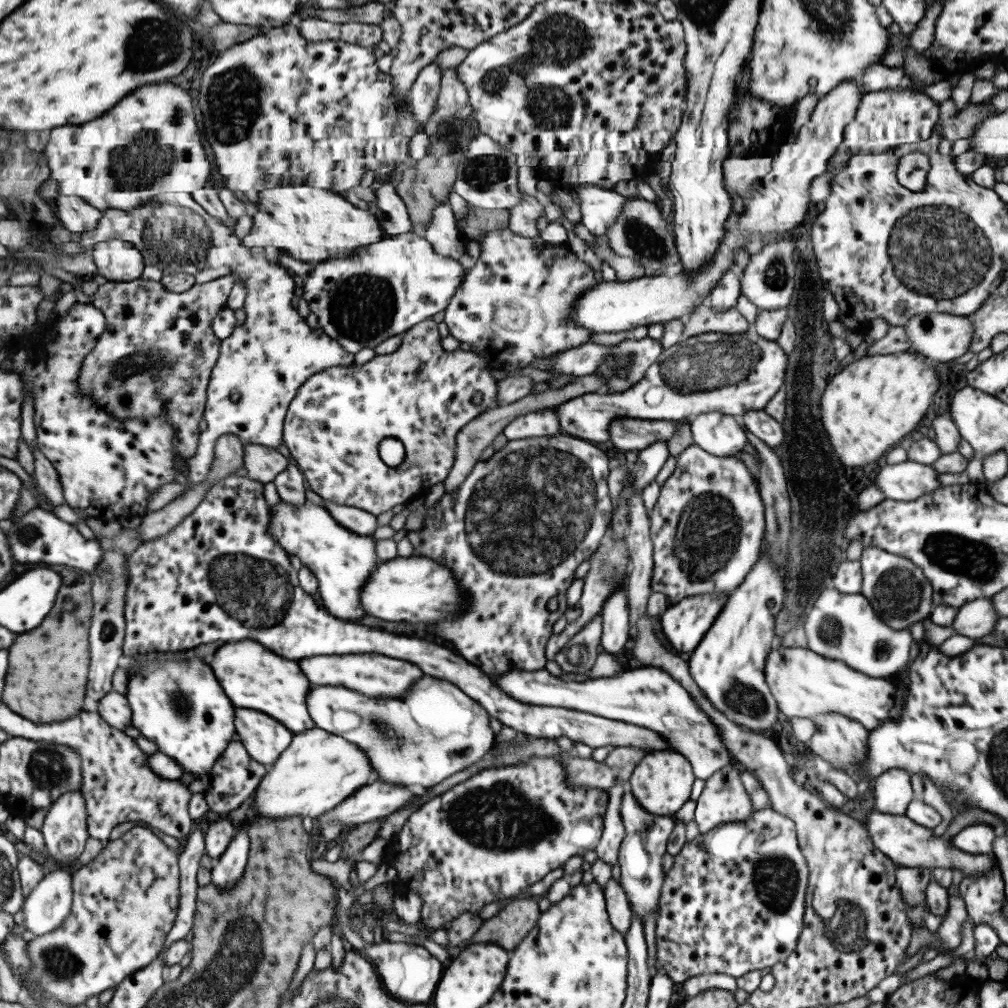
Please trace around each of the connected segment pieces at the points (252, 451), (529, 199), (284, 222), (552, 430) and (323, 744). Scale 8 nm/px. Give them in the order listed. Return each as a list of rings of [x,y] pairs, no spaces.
[[[244,446],[242,466],[247,470],[246,477],[262,484],[271,482],[276,474],[287,468],[291,462],[275,449],[265,446]]]
[[[523,195],[519,204],[508,208],[508,226],[515,234],[524,237],[537,237],[537,219],[544,216],[543,205],[536,196]]]
[[[275,185],[257,193],[256,212],[249,233],[240,243],[250,249],[274,246],[301,262],[320,263],[329,258],[351,257],[362,246],[385,238],[374,214],[351,205],[332,190],[309,185]]]
[[[545,407],[539,408],[537,412],[533,411],[517,416],[503,428],[501,433],[507,441],[513,440],[515,442],[523,438],[563,434],[553,411],[555,411],[555,407]]]
[[[320,728],[292,735],[289,746],[267,766],[253,794],[254,817],[282,819],[319,815],[335,808],[360,786],[374,780],[368,756],[352,742]]]

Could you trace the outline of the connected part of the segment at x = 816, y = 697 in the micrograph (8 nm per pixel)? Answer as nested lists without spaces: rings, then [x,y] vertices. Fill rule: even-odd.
[[[778,641],[768,650],[763,672],[768,689],[776,700],[778,711],[788,718],[811,719],[815,715],[836,712],[860,722],[861,726],[869,731],[889,719],[887,712],[891,710],[895,700],[896,682],[894,678],[873,678],[848,668],[843,665],[843,662],[821,657],[807,648],[782,647]]]

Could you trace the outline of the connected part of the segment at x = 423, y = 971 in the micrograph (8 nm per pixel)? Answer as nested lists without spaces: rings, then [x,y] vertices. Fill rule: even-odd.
[[[383,938],[375,944],[363,944],[363,948],[363,955],[376,970],[387,993],[395,1000],[417,1005],[425,1004],[433,997],[445,964],[441,964],[428,950],[419,945],[393,943]]]

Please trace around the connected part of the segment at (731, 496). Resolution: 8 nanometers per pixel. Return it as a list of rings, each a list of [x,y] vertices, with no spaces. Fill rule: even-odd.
[[[690,445],[677,456],[675,470],[669,475],[669,478],[660,484],[658,499],[655,501],[651,513],[648,515],[649,534],[652,542],[652,575],[650,578],[650,590],[653,593],[660,592],[667,596],[671,605],[696,594],[728,594],[743,580],[743,577],[749,572],[749,569],[754,566],[757,560],[761,543],[764,536],[764,506],[758,493],[758,481],[748,471],[748,468],[739,462],[735,457],[715,457],[703,451],[696,445]]]

